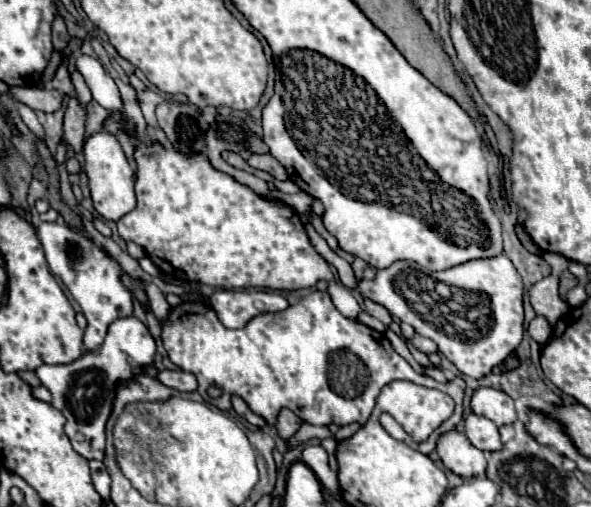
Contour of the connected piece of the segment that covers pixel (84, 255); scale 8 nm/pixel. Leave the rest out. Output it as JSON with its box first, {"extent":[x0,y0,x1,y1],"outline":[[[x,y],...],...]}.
{"extent":[38,223,132,349],"outline":[[[42,223],[38,239],[44,247],[50,271],[64,281],[88,321],[84,331],[84,349],[100,349],[110,323],[120,317],[132,315],[132,295],[120,281],[120,265],[112,257],[108,257],[106,251],[96,247],[88,237],[58,223]]]}

